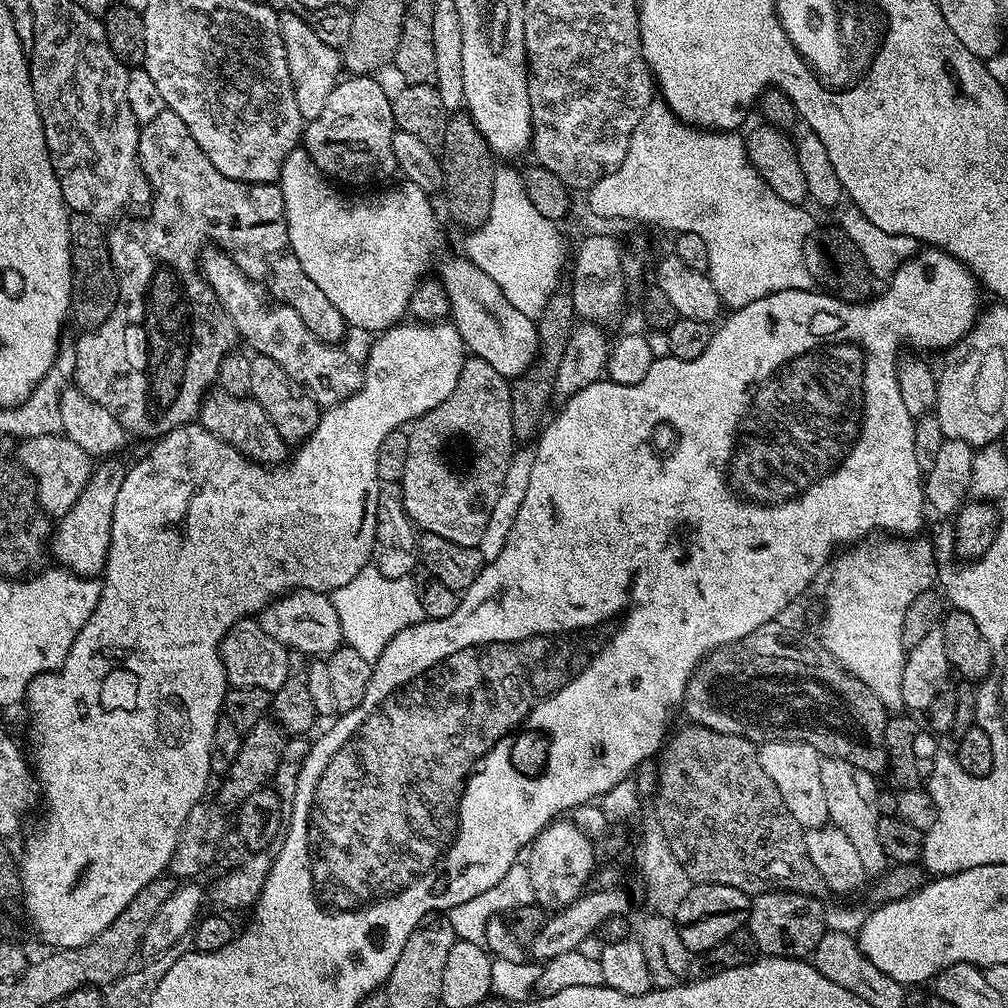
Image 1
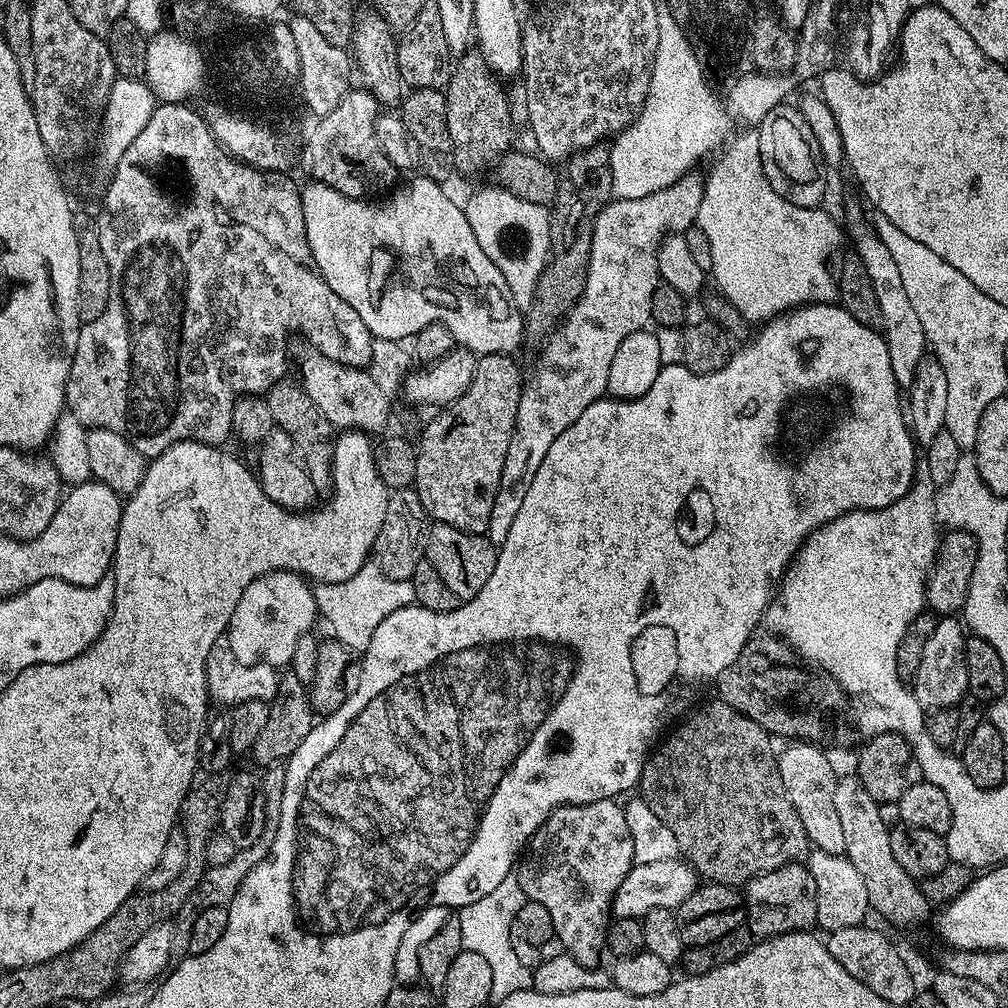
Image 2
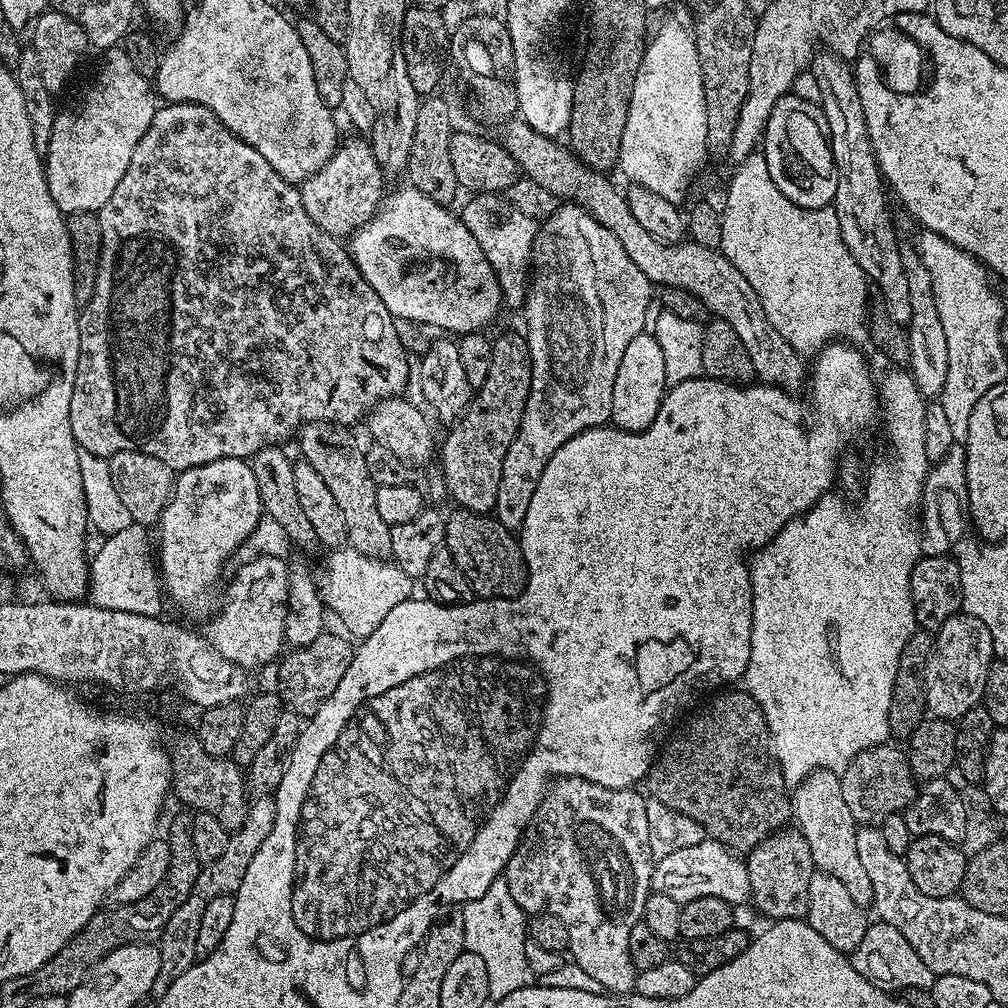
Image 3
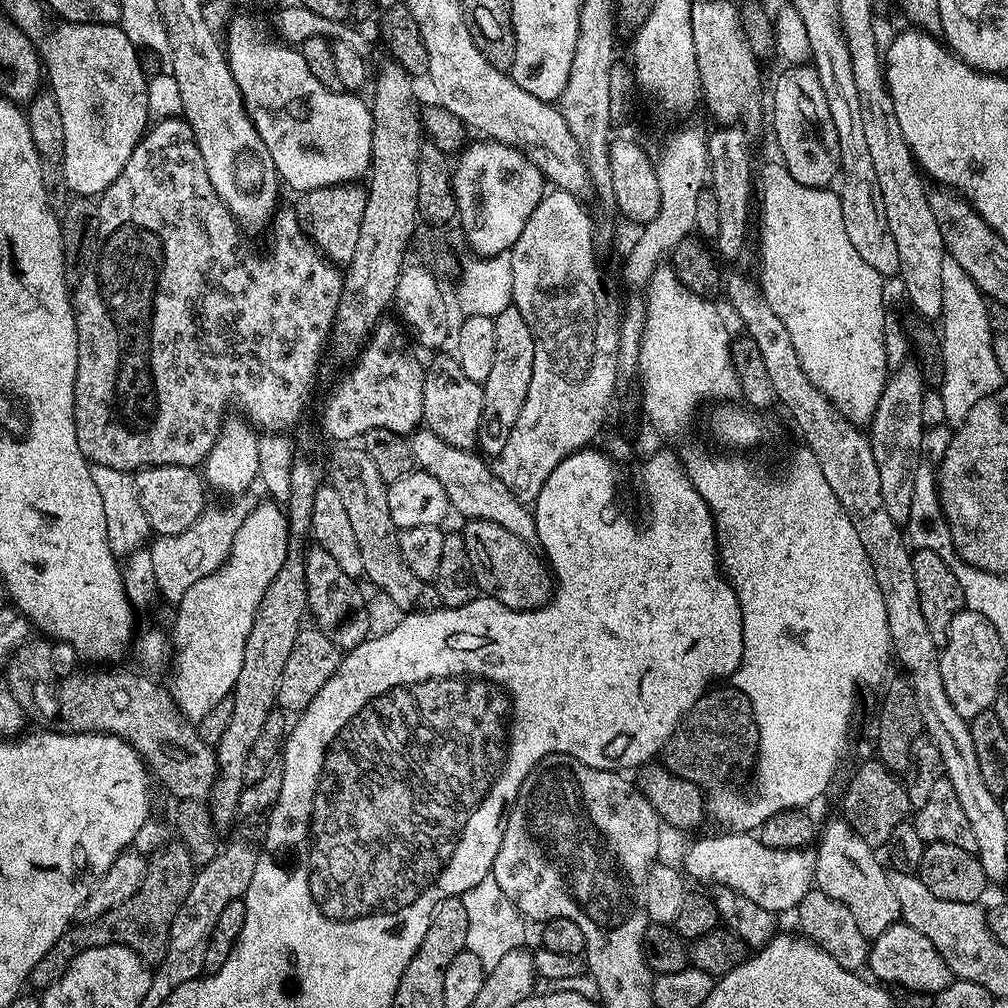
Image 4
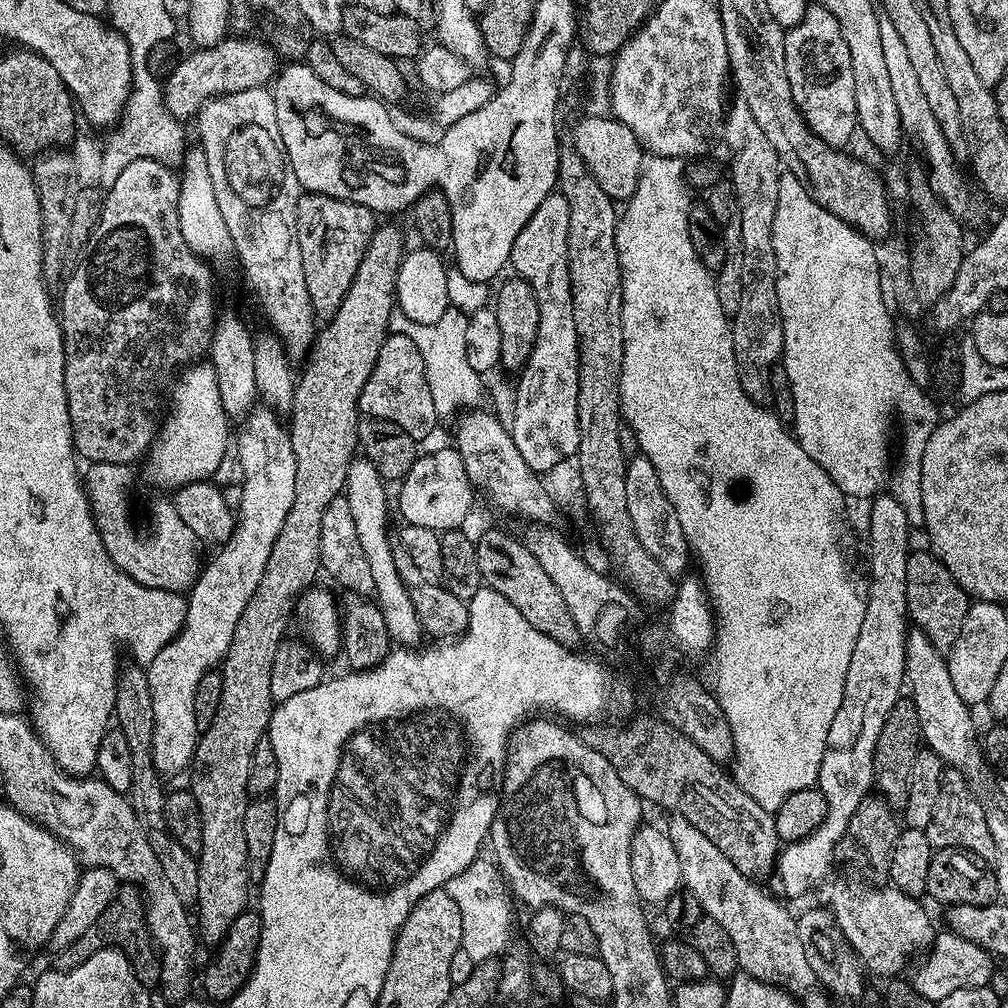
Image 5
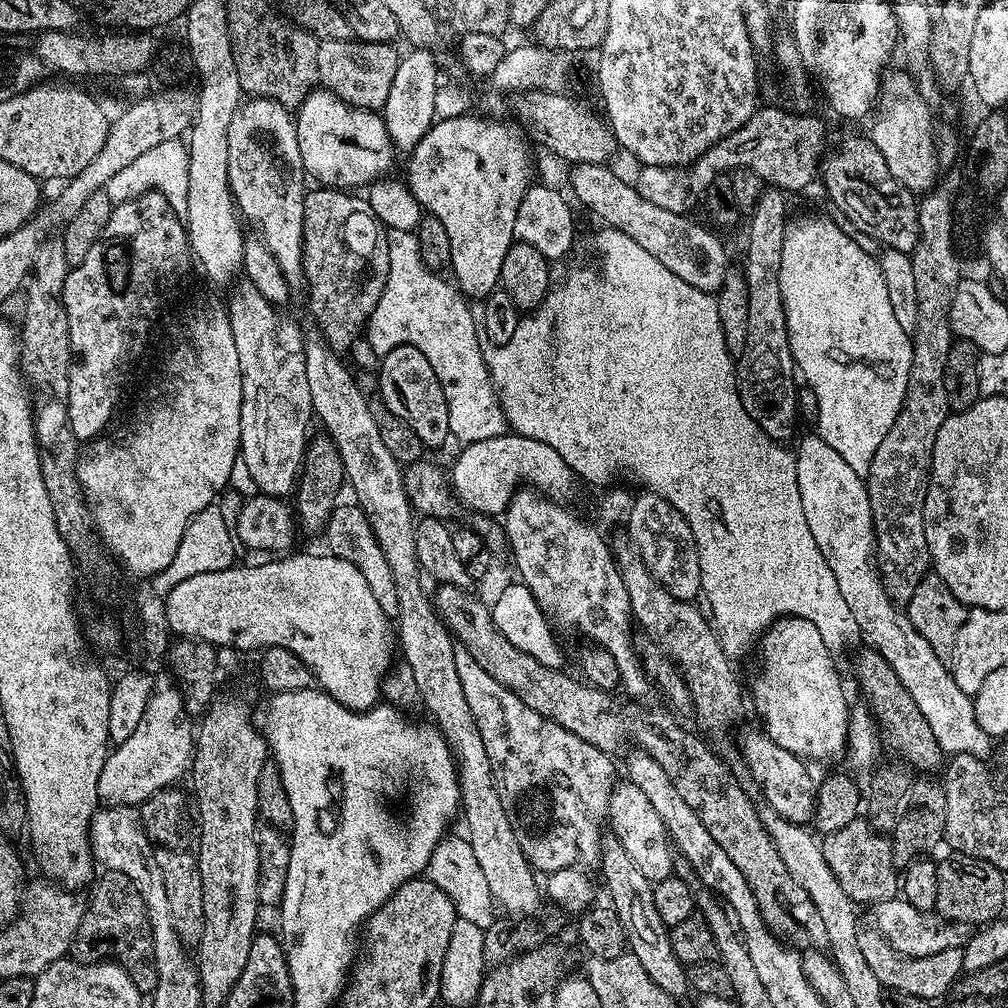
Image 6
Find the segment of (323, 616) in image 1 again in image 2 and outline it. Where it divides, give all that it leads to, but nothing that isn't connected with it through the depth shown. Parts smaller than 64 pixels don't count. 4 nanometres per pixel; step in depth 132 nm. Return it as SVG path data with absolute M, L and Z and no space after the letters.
M268 572L246 586L242 598L238 598L238 606L234 606L226 633L238 662L291 665L300 636L311 633L318 620L315 594L304 584L307 584L305 577L295 572Z

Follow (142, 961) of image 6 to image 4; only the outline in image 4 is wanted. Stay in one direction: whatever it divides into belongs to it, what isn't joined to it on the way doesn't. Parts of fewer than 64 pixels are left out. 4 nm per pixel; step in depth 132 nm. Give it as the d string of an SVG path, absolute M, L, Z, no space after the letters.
M172 838L169 844L162 845L153 856L149 855L147 861L146 878L129 900L114 906L114 910L106 910L106 914L98 918L77 923L64 932L62 938L58 938L58 942L50 946L50 950L46 950L38 966L34 966L30 977L31 987L34 986L37 990L50 987L54 982L58 982L58 978L62 978L62 974L66 974L75 956L98 946L121 944L137 952L149 966L158 965L162 958L166 958L170 926L182 902L186 902L186 894L190 894L190 886L194 882L196 872L186 846L176 838Z

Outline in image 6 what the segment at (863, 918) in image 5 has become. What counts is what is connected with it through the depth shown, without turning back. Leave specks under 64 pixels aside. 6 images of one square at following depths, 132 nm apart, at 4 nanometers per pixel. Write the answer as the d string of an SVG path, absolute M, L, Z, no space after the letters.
M872 926L865 927L858 934L858 947L862 949L862 955L870 965L870 970L877 976L878 982L893 993L905 992L908 995L917 995L918 998L936 1002L936 999L952 983L953 987L962 976L964 954L959 948L942 950L938 954L929 956L902 956L898 950L890 947L888 939Z

